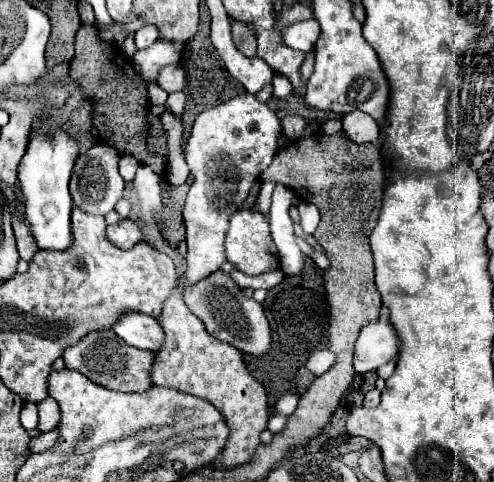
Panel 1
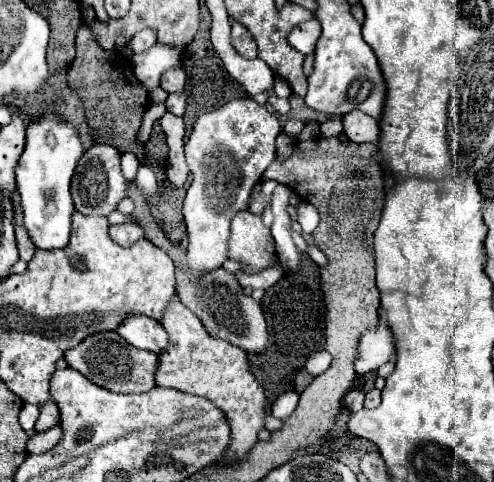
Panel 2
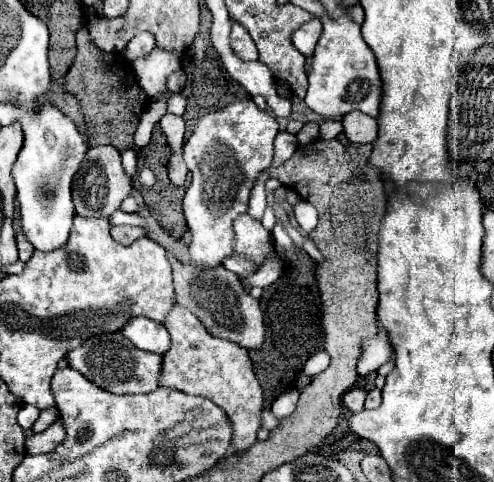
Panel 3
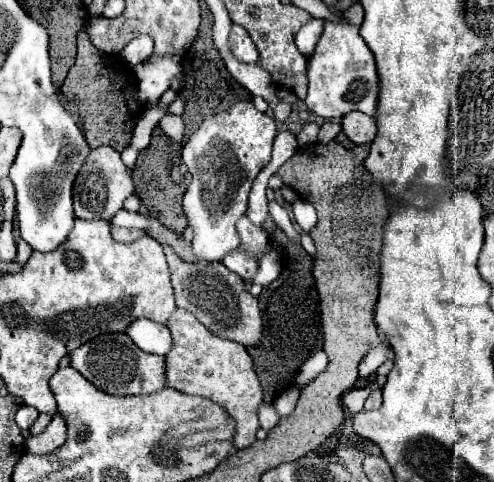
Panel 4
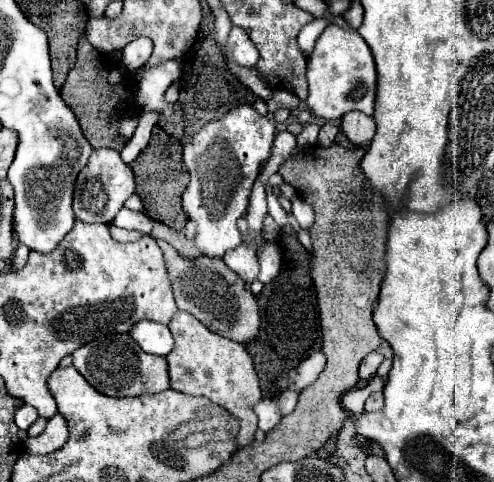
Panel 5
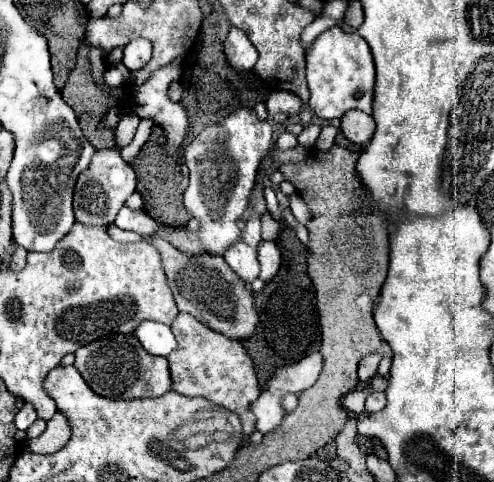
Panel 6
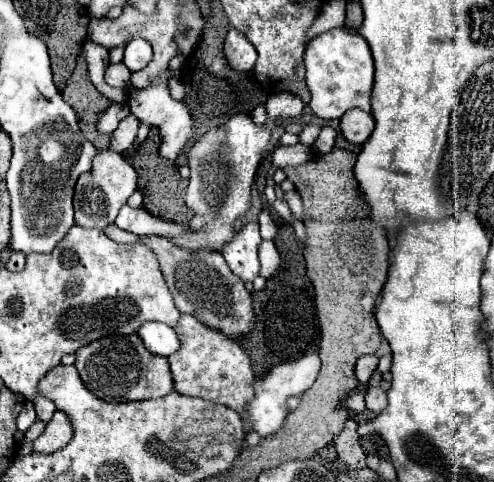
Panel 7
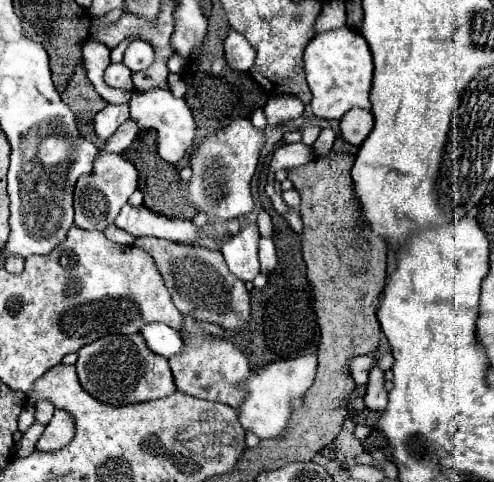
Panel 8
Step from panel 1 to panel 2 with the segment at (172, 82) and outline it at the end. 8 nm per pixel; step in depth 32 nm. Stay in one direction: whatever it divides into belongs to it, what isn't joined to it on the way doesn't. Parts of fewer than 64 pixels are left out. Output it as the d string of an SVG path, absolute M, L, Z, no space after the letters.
M174 68L172 72L166 72L164 74L164 80L162 80L162 88L166 92L182 92L184 90L184 82L186 82L186 74L182 68Z

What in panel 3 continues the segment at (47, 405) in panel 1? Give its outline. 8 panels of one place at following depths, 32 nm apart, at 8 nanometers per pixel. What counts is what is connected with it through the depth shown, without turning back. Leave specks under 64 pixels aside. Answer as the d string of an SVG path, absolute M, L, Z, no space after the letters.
M52 408L52 410L48 410L48 412L40 412L40 418L34 422L34 426L32 426L32 432L34 434L38 434L38 432L44 432L54 420L56 420L56 416L58 416L58 412Z

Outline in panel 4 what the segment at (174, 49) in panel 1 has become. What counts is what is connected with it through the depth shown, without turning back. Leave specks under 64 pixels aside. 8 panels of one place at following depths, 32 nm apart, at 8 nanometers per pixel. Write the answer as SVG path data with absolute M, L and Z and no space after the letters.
M162 56L154 62L144 62L134 68L138 78L138 100L144 108L154 108L160 104L162 94L170 88L172 78L180 74L180 58Z

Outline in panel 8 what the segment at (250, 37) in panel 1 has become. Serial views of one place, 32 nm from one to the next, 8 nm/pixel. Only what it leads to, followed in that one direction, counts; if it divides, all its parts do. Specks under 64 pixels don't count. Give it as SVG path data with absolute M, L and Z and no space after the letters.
M232 30L224 42L224 56L226 62L232 70L240 70L246 72L250 70L250 66L254 64L256 52L254 48L248 44L248 40L244 36L240 36L240 32Z

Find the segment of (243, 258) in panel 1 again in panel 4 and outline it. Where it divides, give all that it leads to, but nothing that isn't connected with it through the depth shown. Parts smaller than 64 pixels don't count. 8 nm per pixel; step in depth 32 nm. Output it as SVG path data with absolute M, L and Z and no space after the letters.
M242 216L242 218L238 220L236 228L238 228L240 240L242 240L242 242L240 242L240 248L252 252L256 258L260 258L260 256L268 250L270 238L268 238L266 230L252 226L250 220L248 220L248 216Z

